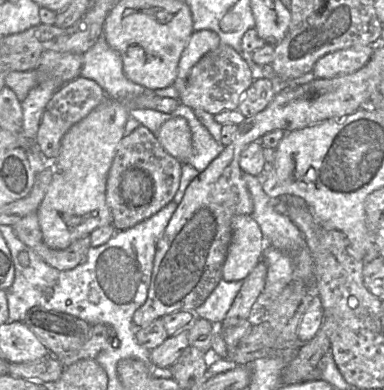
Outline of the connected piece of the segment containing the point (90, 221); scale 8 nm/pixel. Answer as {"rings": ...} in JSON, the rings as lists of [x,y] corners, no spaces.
{"rings":[[[142,94],[129,102],[107,97],[84,119],[74,124],[61,140],[57,158],[51,162],[53,175],[37,215],[44,243],[52,249],[65,249],[75,240],[113,223],[106,202],[108,172],[124,135],[124,128],[132,109],[150,109],[171,113],[179,99]]]}

